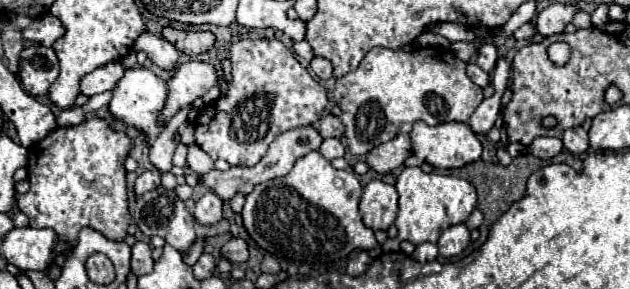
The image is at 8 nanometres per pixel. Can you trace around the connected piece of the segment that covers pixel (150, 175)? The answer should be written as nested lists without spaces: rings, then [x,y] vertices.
[[[152,168],[152,170],[144,170],[138,174],[134,190],[136,190],[136,196],[142,196],[144,192],[154,190],[158,186],[160,186],[160,172],[156,168]]]

